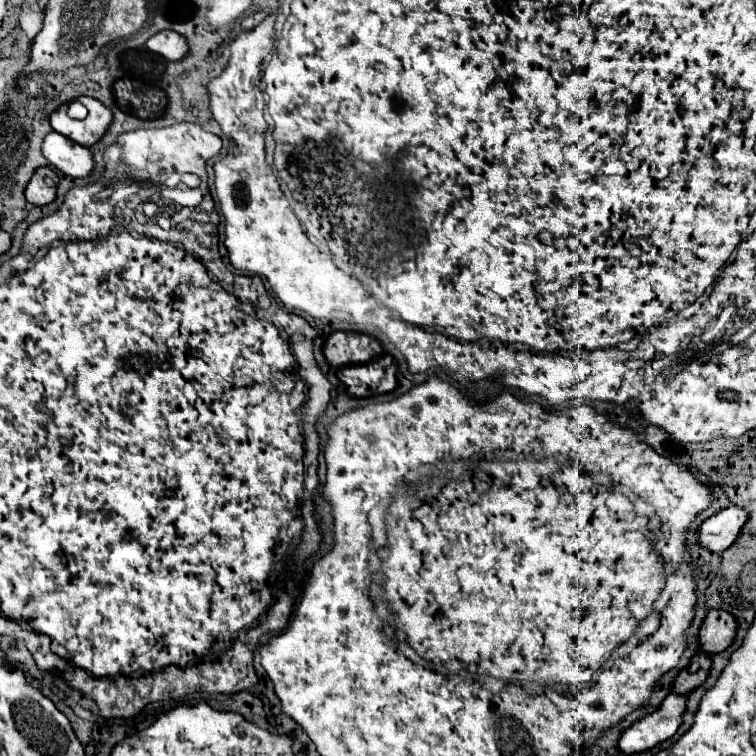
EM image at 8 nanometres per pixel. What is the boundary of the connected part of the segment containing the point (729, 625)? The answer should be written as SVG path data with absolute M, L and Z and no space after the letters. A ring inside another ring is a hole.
M709 611L699 629L701 649L709 655L725 651L735 637L735 629L735 619L727 611Z

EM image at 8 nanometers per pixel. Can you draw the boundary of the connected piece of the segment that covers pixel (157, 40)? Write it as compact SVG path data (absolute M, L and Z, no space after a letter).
M159 31L145 43L145 47L163 55L167 61L179 61L187 53L185 39L175 31Z

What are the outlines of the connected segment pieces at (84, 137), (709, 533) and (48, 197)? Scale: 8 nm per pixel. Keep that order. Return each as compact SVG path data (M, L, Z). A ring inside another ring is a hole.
M77 97L77 101L87 107L87 111L89 111L87 119L75 121L75 119L67 117L67 113L63 109L57 109L49 117L49 121L57 133L65 135L67 139L71 139L79 145L91 147L107 131L107 125L111 123L111 111L107 111L105 105L101 105L97 99L91 99L91 97Z
M731 505L723 511L715 513L713 517L705 519L699 525L697 545L711 553L721 553L737 539L745 521L747 521L747 513L743 509Z
M39 167L35 169L25 189L25 197L33 205L47 205L55 199L55 189L57 189L57 173L51 167Z

